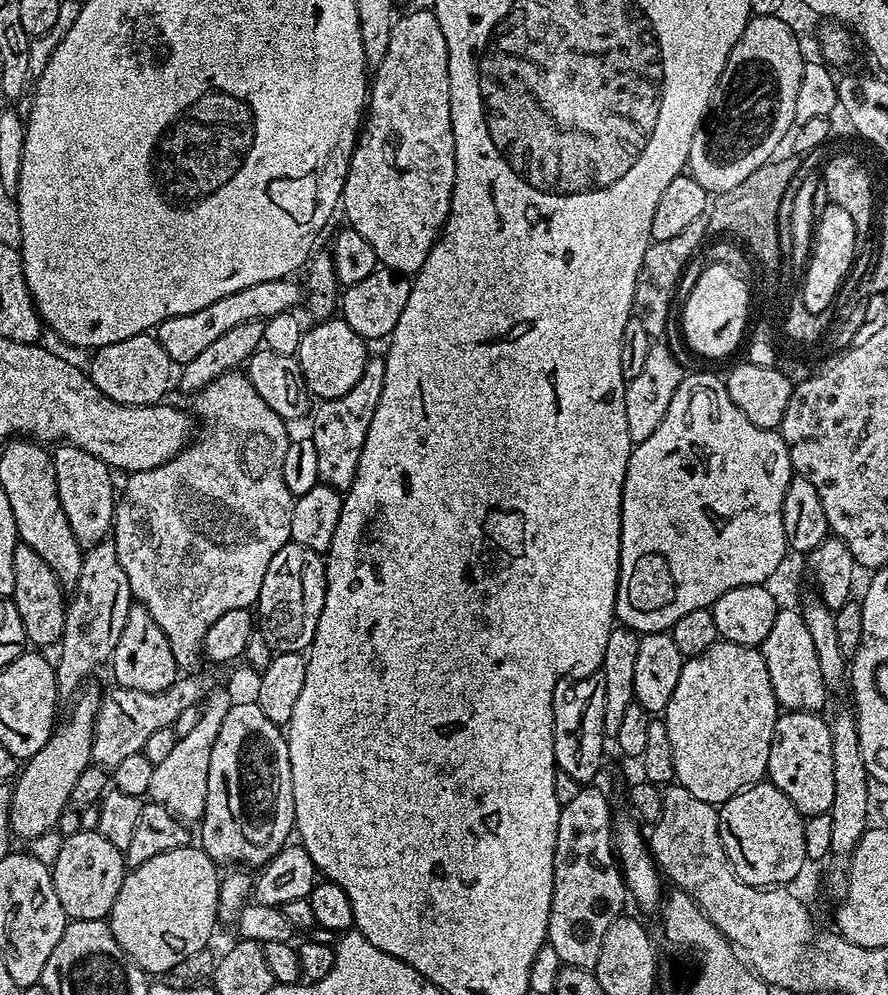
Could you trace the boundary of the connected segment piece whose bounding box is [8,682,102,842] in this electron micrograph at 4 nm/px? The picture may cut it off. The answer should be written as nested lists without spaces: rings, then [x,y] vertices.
[[[89,682],[80,689],[72,708],[72,720],[61,719],[52,730],[52,737],[19,769],[11,785],[12,801],[8,811],[8,826],[13,837],[25,842],[36,840],[57,827],[64,807],[69,807],[74,782],[92,763],[92,739],[96,715],[100,710],[102,688]]]

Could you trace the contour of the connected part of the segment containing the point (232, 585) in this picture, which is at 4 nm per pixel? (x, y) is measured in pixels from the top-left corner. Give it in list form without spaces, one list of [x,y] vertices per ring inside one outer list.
[[[243,371],[227,372],[222,374],[222,378],[214,378],[210,386],[195,393],[193,400],[196,401],[193,402],[191,411],[195,413],[198,420],[200,415],[200,420],[204,423],[201,428],[199,425],[198,438],[193,439],[187,448],[181,450],[174,458],[167,460],[162,466],[131,473],[127,477],[128,485],[122,488],[114,521],[114,543],[118,550],[118,560],[122,562],[122,570],[126,570],[126,578],[130,582],[132,599],[146,610],[150,610],[150,616],[154,618],[154,622],[162,626],[162,634],[166,634],[166,642],[170,642],[170,650],[174,654],[176,663],[184,670],[195,669],[197,667],[195,664],[202,660],[206,632],[210,630],[210,626],[214,626],[214,622],[218,622],[218,618],[222,618],[222,614],[239,608],[251,609],[259,600],[262,578],[266,578],[266,566],[270,566],[270,558],[274,558],[274,554],[282,550],[282,546],[292,539],[290,514],[294,499],[290,490],[286,490],[286,481],[282,478],[282,462],[286,458],[286,450],[290,443],[289,425],[281,416],[274,414],[274,410],[270,410],[270,406],[266,406],[262,398],[258,398],[258,390],[254,390],[254,386]]]

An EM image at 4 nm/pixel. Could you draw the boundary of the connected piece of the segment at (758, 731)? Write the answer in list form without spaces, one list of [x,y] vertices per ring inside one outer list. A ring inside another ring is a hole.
[[[717,639],[716,643],[702,650],[702,654],[687,657],[678,686],[674,686],[674,694],[662,713],[674,749],[675,783],[690,790],[694,798],[702,798],[702,802],[713,806],[726,803],[743,788],[761,783],[768,775],[770,742],[777,715],[774,686],[770,686],[770,674],[759,647],[747,648],[729,640]]]

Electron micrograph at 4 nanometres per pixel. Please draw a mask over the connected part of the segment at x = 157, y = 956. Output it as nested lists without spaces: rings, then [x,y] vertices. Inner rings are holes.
[[[199,846],[175,848],[166,854],[158,854],[150,858],[150,862],[142,862],[142,866],[131,869],[122,882],[122,890],[118,890],[118,898],[114,898],[112,913],[107,921],[112,928],[118,946],[134,961],[143,972],[149,974],[167,974],[171,968],[178,966],[182,958],[190,958],[190,954],[198,954],[198,950],[208,948],[208,939],[218,925],[218,890],[221,873],[215,860],[211,860]]]

